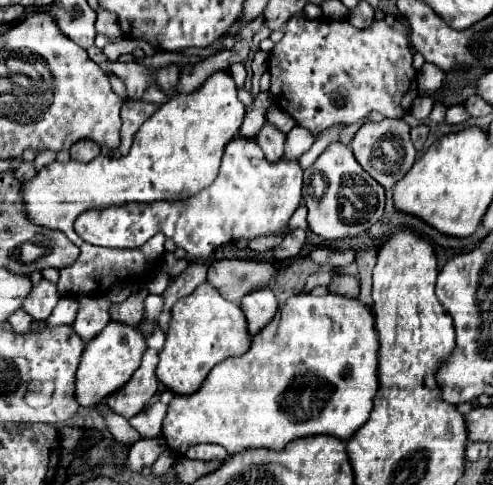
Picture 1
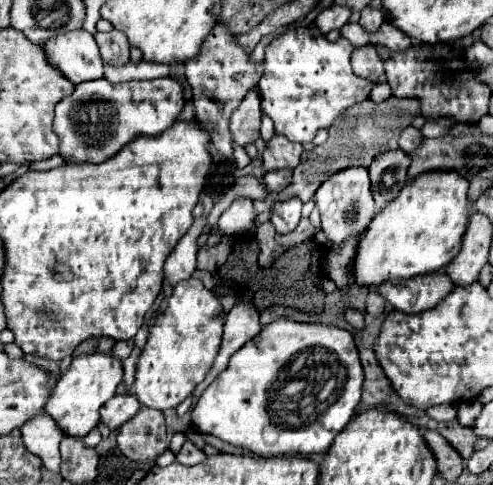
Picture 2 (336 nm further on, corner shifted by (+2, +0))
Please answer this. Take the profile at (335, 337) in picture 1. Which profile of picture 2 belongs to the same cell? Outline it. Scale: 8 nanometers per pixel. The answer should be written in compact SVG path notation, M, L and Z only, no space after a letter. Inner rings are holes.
M279 318L231 356L227 368L201 394L191 412L191 422L203 434L217 436L231 446L247 448L265 458L283 454L323 454L353 418L361 400L361 386L363 368L353 336L347 330Z

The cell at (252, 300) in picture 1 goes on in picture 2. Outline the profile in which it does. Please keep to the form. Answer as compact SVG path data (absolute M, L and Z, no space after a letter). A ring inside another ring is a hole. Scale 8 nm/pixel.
M237 304L225 318L223 328L223 342L219 348L219 354L213 362L213 368L209 372L209 378L213 380L229 362L231 354L237 352L245 342L253 340L261 330L259 326L259 312L253 304Z

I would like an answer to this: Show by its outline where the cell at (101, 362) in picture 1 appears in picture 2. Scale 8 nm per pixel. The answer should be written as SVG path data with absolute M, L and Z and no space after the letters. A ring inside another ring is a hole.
M87 354L73 358L67 372L61 374L51 390L45 412L57 422L57 426L73 438L87 436L99 424L99 408L115 396L117 386L123 382L123 364L109 354Z

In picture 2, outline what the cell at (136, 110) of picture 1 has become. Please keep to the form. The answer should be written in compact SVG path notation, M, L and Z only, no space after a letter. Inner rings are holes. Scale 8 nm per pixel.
M105 78L83 82L55 106L53 132L59 138L59 156L73 164L105 162L125 144L133 142L135 136L157 136L165 132L177 120L183 104L183 88L173 78L119 84Z

